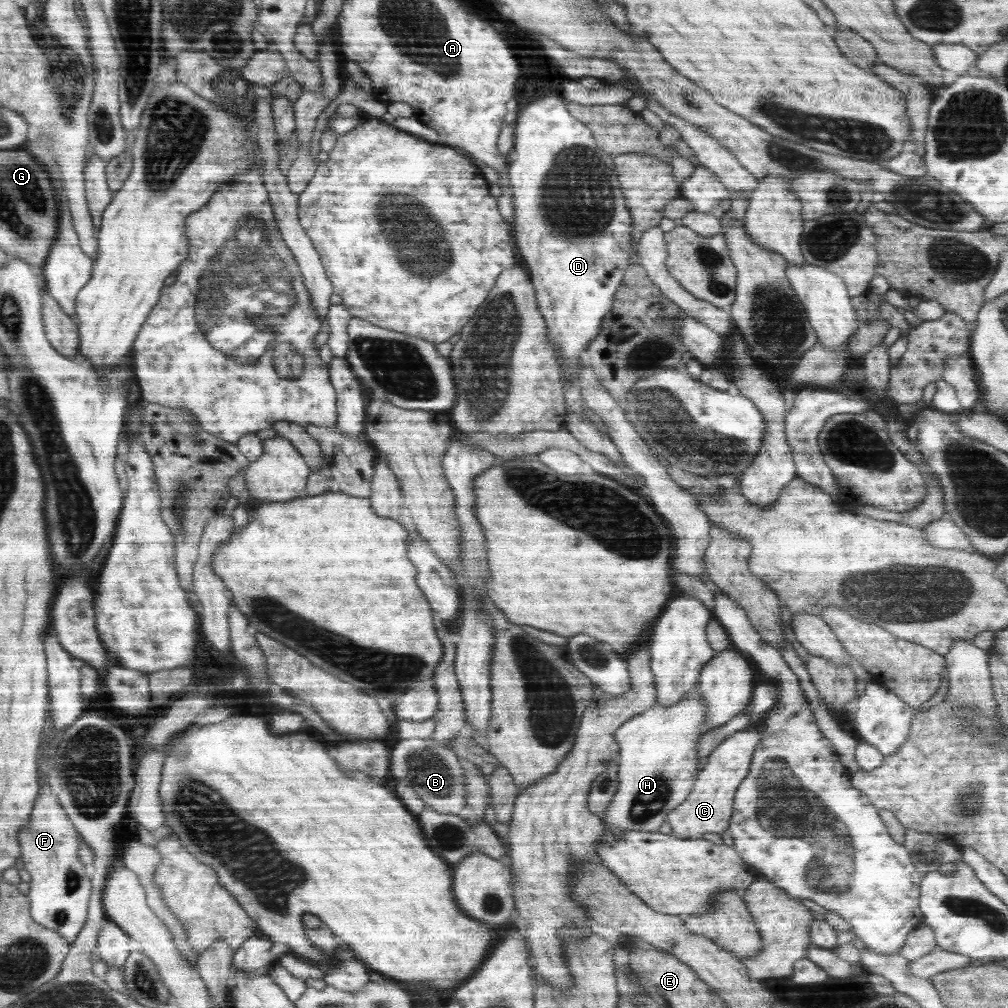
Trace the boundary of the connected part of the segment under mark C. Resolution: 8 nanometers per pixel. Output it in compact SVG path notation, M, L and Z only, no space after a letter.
M754 726L736 732L712 750L700 767L693 792L681 805L669 812L668 824L672 826L674 836L681 839L700 839L705 832L725 832L733 813L736 789L749 773L753 754L759 743L760 726Z

